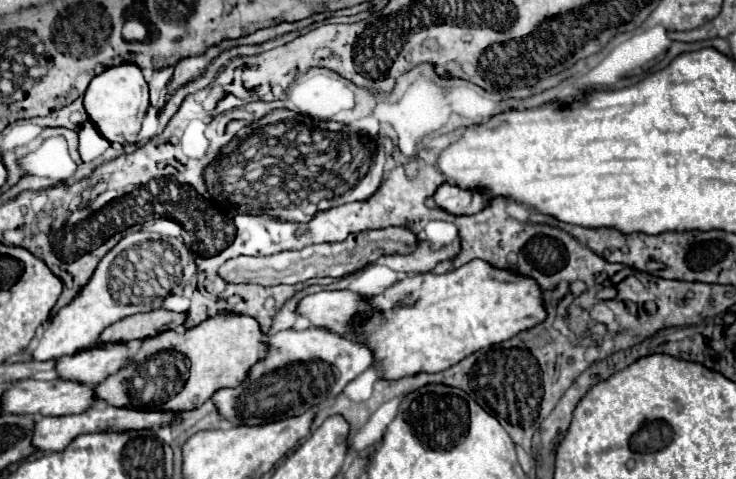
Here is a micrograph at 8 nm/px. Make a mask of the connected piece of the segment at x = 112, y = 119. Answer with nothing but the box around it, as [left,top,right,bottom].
[84,63,148,143]

